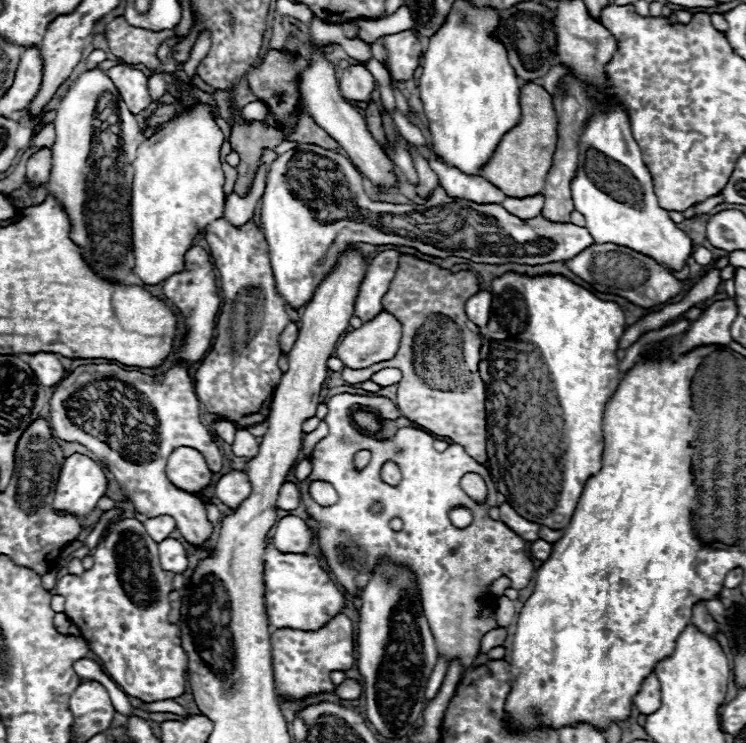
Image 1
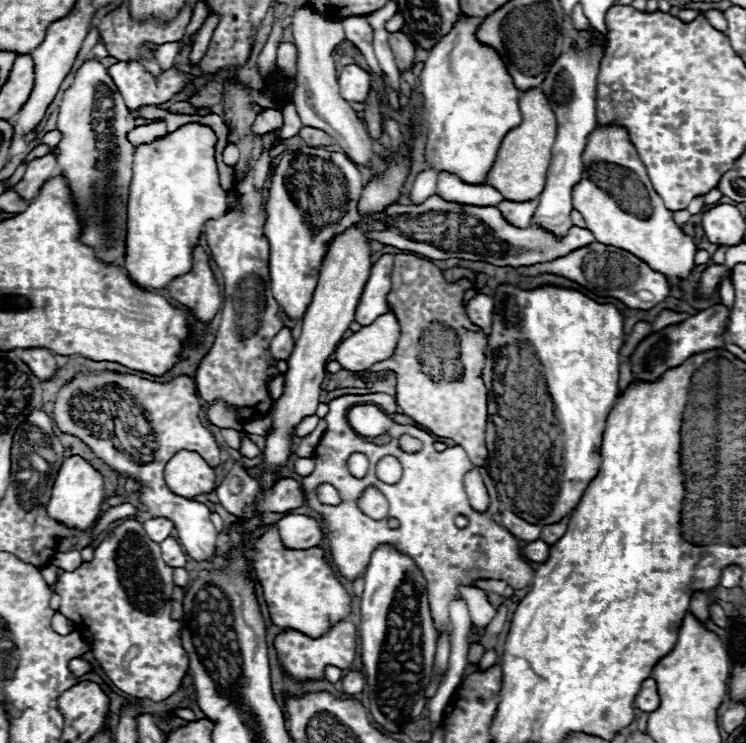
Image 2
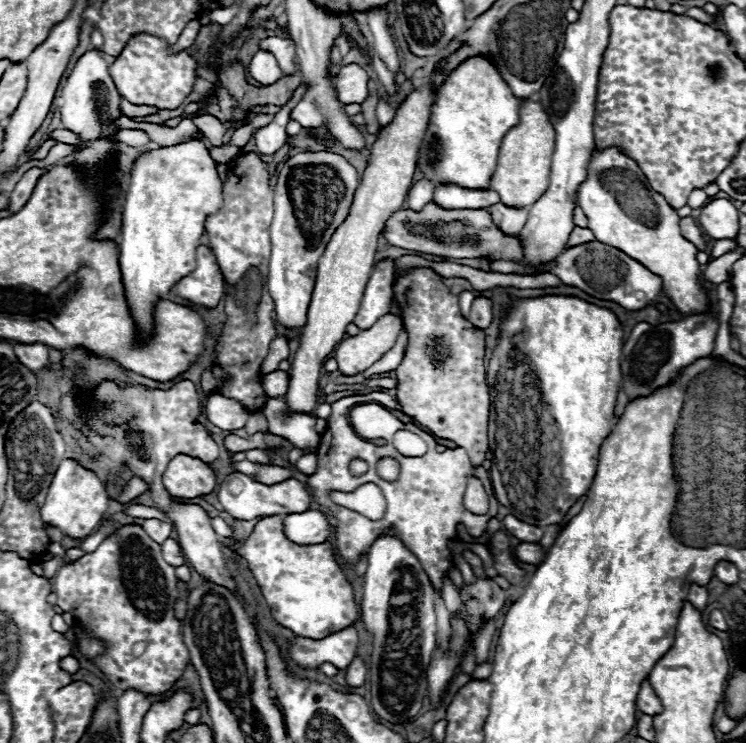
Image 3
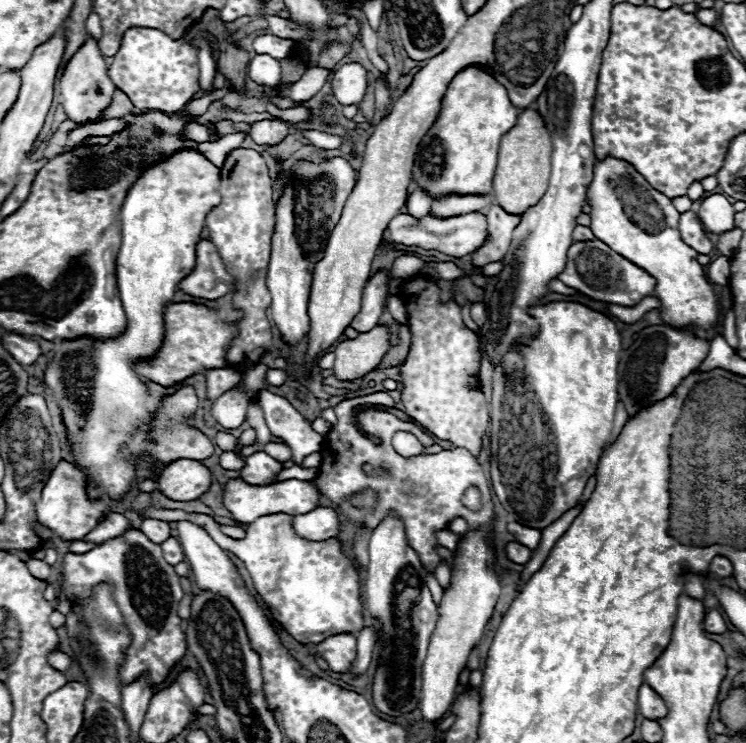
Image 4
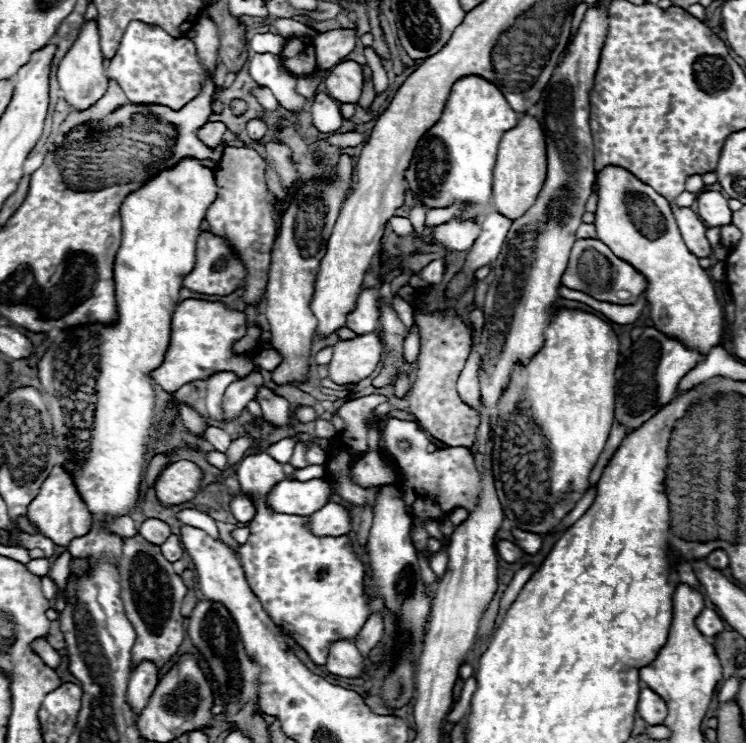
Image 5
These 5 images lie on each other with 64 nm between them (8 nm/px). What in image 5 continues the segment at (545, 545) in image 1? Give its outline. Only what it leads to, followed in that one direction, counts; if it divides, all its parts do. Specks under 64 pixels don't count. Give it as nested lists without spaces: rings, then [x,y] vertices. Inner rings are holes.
[[[500,540],[496,544],[496,550],[498,550],[500,558],[506,560],[506,562],[516,562],[520,556],[524,556],[524,552],[514,542],[510,542],[510,540]]]

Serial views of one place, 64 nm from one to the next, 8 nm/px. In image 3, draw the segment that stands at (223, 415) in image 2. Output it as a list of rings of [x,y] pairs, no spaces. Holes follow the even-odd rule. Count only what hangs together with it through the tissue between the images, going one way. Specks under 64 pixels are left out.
[[[213,394],[207,399],[206,415],[208,420],[219,428],[227,431],[244,428],[250,412],[238,402],[219,394]]]

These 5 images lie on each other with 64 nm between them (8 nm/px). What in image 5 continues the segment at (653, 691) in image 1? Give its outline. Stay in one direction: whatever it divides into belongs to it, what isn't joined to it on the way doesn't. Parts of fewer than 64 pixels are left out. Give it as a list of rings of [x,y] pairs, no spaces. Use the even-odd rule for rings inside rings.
[[[642,688],[638,698],[638,714],[652,726],[662,724],[666,718],[666,702],[650,688]]]

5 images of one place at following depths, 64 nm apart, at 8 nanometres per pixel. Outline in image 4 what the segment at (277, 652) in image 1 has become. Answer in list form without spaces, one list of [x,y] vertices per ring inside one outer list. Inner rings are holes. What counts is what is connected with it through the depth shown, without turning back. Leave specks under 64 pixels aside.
[[[340,634],[330,636],[324,644],[318,646],[318,652],[324,656],[332,672],[348,674],[352,662],[356,660],[356,636],[354,634]]]

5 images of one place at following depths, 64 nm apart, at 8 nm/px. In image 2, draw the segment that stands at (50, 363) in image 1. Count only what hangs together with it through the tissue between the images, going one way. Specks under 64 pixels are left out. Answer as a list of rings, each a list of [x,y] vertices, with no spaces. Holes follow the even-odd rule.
[[[26,348],[26,350],[18,350],[18,356],[42,380],[50,380],[50,376],[56,370],[56,360],[54,360],[52,352],[46,350],[46,348]]]

